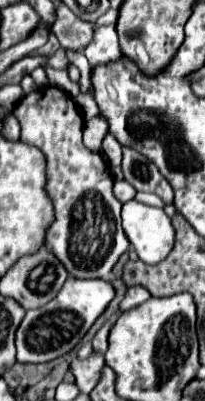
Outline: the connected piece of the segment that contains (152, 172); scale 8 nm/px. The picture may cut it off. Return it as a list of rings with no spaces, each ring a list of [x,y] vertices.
[[[124,147],[124,179],[136,189],[136,191],[150,191],[162,197],[164,203],[172,203],[172,187],[168,181],[162,177],[158,167],[150,163],[142,153]]]

